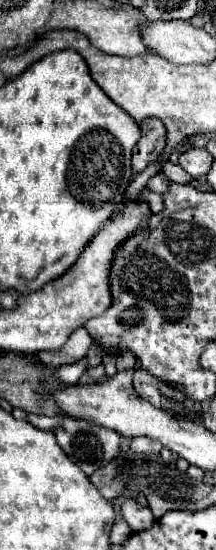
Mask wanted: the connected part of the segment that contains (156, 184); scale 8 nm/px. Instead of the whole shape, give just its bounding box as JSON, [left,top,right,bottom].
[146,172,170,194]

